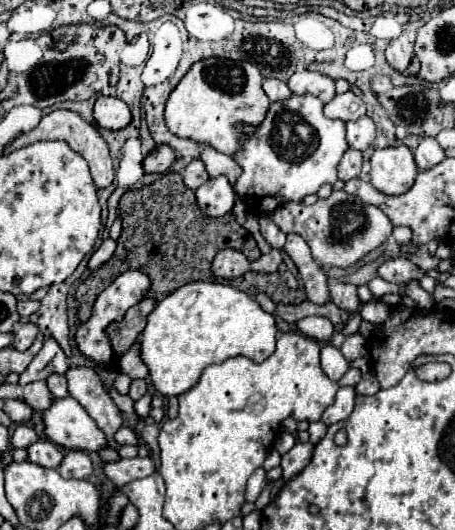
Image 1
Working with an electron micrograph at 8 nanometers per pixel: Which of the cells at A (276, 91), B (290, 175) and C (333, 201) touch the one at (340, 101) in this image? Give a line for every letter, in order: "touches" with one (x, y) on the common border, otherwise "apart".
A: apart
B: touches (331, 117)
C: apart

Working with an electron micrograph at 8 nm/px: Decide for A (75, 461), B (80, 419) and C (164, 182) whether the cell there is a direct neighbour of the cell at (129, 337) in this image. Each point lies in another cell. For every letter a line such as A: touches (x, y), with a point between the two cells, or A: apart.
A: apart
B: apart
C: touches (153, 298)

